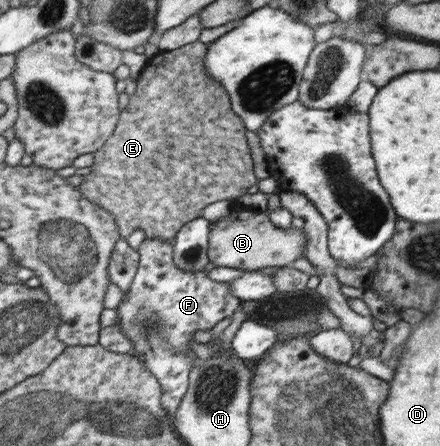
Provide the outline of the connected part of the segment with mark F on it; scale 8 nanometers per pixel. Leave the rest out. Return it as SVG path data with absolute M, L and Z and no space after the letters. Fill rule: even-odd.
M145 239L137 248L138 262L132 282L127 292L122 295L120 304L116 306L116 324L124 333L126 339L132 341L132 353L142 355L146 369L153 374L162 387L162 409L172 418L181 404L182 396L189 390L189 369L191 356L188 349L189 340L194 338L196 331L208 331L220 322L222 318L230 316L238 306L238 297L229 290L229 285L222 282L212 282L206 278L204 272L182 270L173 262L173 247L171 240Z

